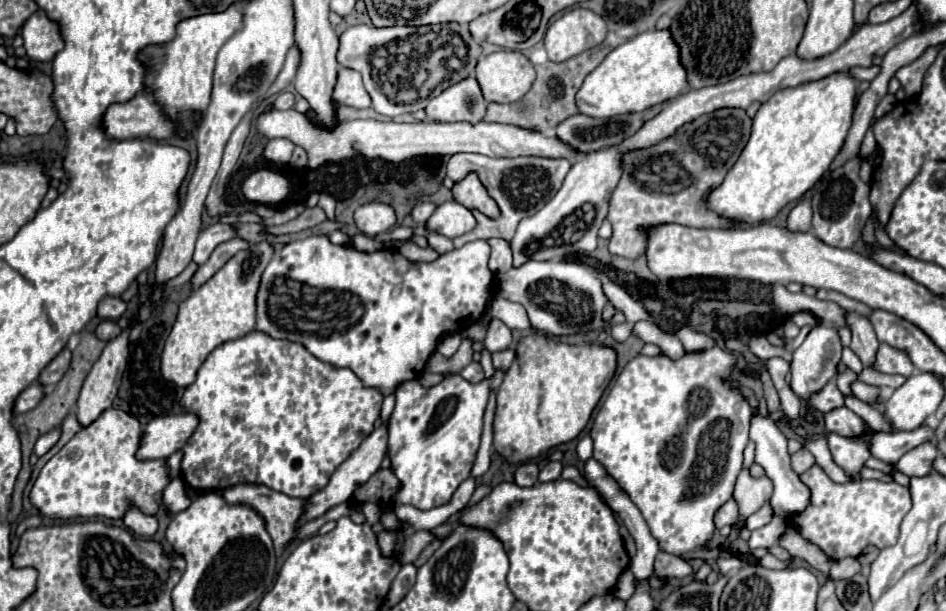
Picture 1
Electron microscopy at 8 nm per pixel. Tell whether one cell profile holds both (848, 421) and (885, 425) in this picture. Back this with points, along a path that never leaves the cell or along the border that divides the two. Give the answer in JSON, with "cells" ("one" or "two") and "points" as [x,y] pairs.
{"cells":"two","points":[[844,405],[847,408],[849,408],[849,410],[855,412],[857,416],[860,416],[869,425],[869,428],[871,430]]}

